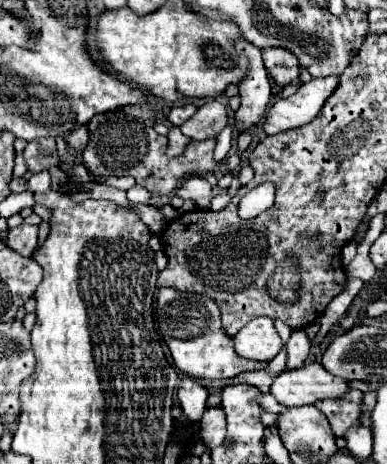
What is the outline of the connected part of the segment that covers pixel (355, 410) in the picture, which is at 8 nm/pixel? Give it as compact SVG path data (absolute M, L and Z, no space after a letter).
M349 389L345 393L345 397L337 397L337 399L323 399L323 401L317 401L317 409L325 413L331 429L335 435L343 437L345 431L359 423L359 415L361 415L361 399L363 399L363 393L359 389Z

